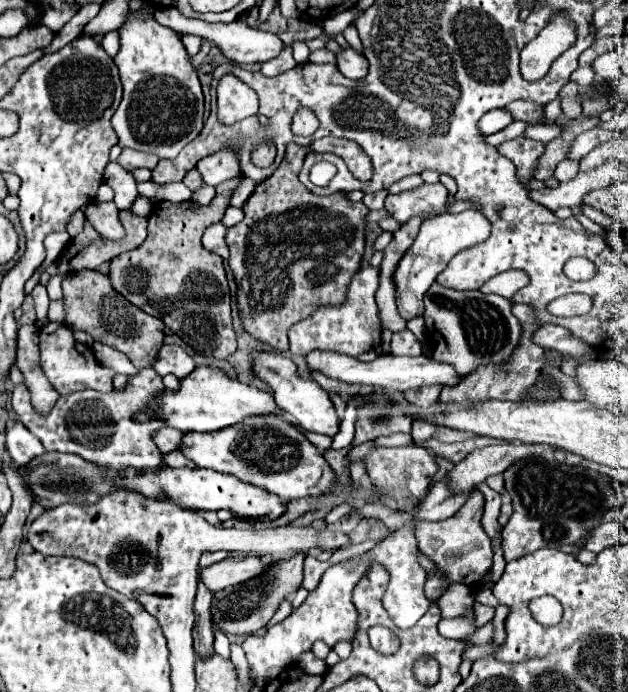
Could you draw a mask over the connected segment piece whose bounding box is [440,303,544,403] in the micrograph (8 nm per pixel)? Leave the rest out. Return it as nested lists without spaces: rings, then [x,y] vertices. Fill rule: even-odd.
[[[516,303],[512,313],[516,315],[516,319],[526,325],[526,335],[520,337],[520,343],[516,345],[516,351],[512,353],[512,357],[506,363],[500,365],[488,365],[488,367],[478,367],[476,371],[472,371],[472,375],[466,375],[464,379],[460,379],[460,383],[456,387],[444,387],[440,393],[440,401],[448,403],[448,401],[456,401],[456,403],[474,403],[474,401],[482,401],[482,399],[504,399],[504,401],[520,401],[528,389],[536,383],[538,379],[538,371],[542,369],[544,361],[544,353],[542,347],[536,347],[532,343],[532,335],[540,329],[540,321],[536,319],[532,307],[520,305]]]

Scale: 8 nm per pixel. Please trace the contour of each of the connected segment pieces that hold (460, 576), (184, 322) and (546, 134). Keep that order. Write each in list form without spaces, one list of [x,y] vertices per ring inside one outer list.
[[[474,491],[470,499],[462,505],[462,509],[450,519],[436,521],[436,523],[420,523],[420,527],[416,527],[416,541],[420,551],[426,553],[438,565],[438,569],[448,575],[448,579],[442,579],[440,575],[434,575],[434,573],[428,575],[426,597],[430,601],[436,601],[444,593],[448,583],[464,583],[468,587],[478,585],[480,579],[492,567],[490,537],[484,533],[480,525],[482,511],[484,511],[484,497],[480,495],[480,491]]]
[[[238,179],[220,183],[216,187],[216,197],[212,199],[210,205],[202,207],[194,201],[184,201],[184,203],[170,203],[162,201],[152,209],[152,215],[148,217],[148,237],[146,241],[110,263],[110,279],[112,285],[118,293],[122,293],[130,303],[140,307],[142,311],[162,319],[172,333],[176,333],[186,345],[190,345],[194,351],[200,351],[204,357],[214,357],[214,359],[228,359],[236,351],[236,335],[232,327],[232,307],[230,307],[230,289],[226,281],[226,271],[224,259],[216,253],[210,253],[202,247],[200,239],[202,233],[208,225],[222,221],[224,211],[228,207],[228,199],[232,189],[238,185]]]
[[[556,123],[556,125],[530,125],[524,135],[526,135],[526,137],[530,135],[532,139],[538,139],[538,141],[542,141],[542,143],[548,143],[548,141],[556,139],[562,131],[564,131],[564,129],[562,129],[560,123]]]

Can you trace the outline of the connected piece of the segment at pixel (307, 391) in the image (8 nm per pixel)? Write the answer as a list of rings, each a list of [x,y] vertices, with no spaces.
[[[252,351],[252,369],[254,377],[262,383],[266,383],[272,389],[272,397],[276,399],[276,405],[286,413],[298,419],[300,427],[312,433],[322,433],[334,437],[340,427],[340,417],[336,415],[336,409],[330,401],[330,395],[312,379],[304,379],[298,375],[298,367],[292,359],[288,359],[284,353],[278,351]]]

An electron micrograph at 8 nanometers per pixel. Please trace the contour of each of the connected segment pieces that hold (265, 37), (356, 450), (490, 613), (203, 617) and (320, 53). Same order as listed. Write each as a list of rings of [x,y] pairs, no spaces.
[[[166,7],[166,9],[158,9],[156,11],[156,21],[172,27],[178,33],[192,33],[192,35],[200,35],[202,39],[210,39],[214,41],[214,45],[220,47],[220,51],[238,63],[262,63],[262,61],[270,61],[274,57],[280,55],[280,51],[284,49],[284,43],[280,41],[280,37],[276,33],[270,31],[262,31],[262,29],[254,29],[248,27],[246,23],[242,23],[240,19],[236,19],[234,23],[208,23],[202,19],[186,19],[186,15],[180,15],[180,11],[176,11],[174,7]]]
[[[366,441],[358,447],[352,447],[348,453],[350,463],[360,461],[360,457],[376,457],[374,465],[368,465],[368,475],[372,481],[372,487],[376,491],[374,501],[382,501],[386,497],[392,497],[396,501],[398,511],[410,511],[416,507],[420,499],[428,493],[428,487],[432,483],[432,475],[436,475],[436,455],[430,453],[426,447],[410,445],[410,447],[384,447],[376,445],[376,441]]]
[[[474,601],[474,611],[476,611],[476,621],[478,621],[478,627],[482,627],[484,623],[488,623],[488,621],[494,617],[494,607],[480,605],[478,601]]]
[[[198,583],[198,593],[196,593],[196,603],[194,603],[194,649],[200,655],[208,655],[212,651],[212,641],[214,641],[214,623],[210,615],[210,601],[212,593]]]
[[[318,49],[310,53],[310,61],[312,63],[336,63],[336,55],[328,49]]]

